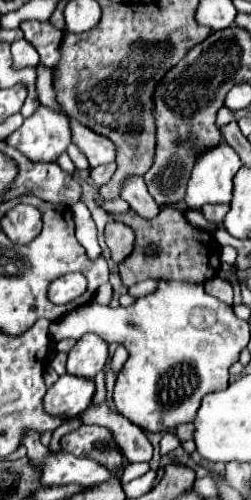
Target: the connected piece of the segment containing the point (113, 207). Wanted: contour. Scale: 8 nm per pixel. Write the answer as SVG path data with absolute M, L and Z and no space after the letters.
M122 198L115 199L112 202L100 202L99 205L110 213L124 212L130 208Z

